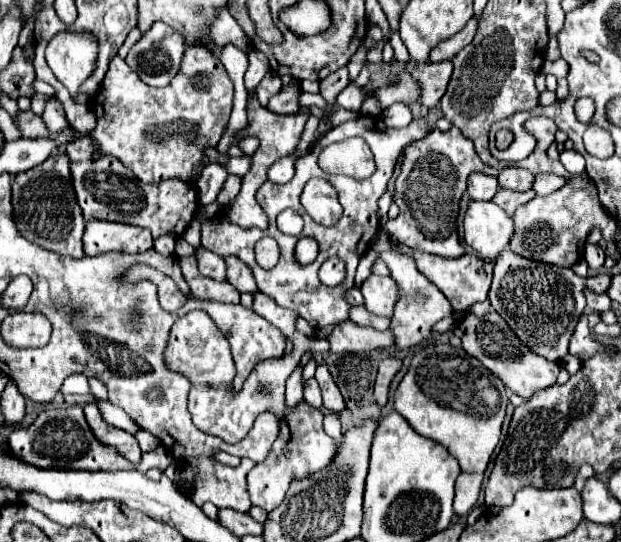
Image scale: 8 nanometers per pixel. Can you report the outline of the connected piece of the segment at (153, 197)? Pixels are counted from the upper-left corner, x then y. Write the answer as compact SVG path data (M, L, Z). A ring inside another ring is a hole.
M82 137L78 141L68 143L66 153L70 159L76 199L78 199L78 205L82 207L86 221L100 219L100 221L138 225L152 231L152 237L158 239L160 235L170 235L170 233L172 237L180 237L198 211L194 185L190 183L186 185L180 179L168 179L158 185L142 185L138 177L130 169L126 169L118 159L114 157L94 159L94 147L90 137ZM136 191L138 191L136 201L130 201L130 197L136 195Z

